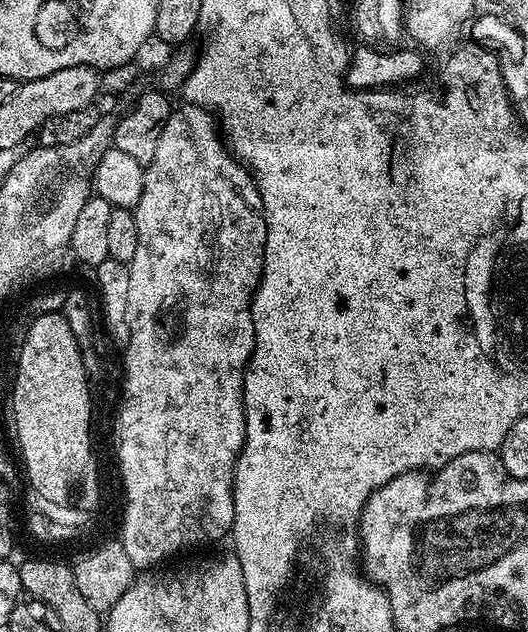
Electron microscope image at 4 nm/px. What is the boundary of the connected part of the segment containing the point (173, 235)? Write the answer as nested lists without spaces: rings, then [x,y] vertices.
[[[184,104],[173,109],[170,120],[166,120],[166,128],[162,128],[162,136],[158,139],[158,148],[154,151],[154,160],[147,163],[144,172],[144,192],[138,202],[134,213],[138,224],[138,252],[134,252],[134,260],[128,266],[130,276],[130,296],[128,297],[128,317],[132,327],[132,335],[128,341],[126,349],[123,351],[124,364],[122,363],[122,379],[124,378],[124,399],[120,402],[120,415],[116,418],[116,426],[120,429],[120,447],[116,454],[120,457],[120,478],[124,481],[124,527],[118,534],[119,541],[124,543],[126,556],[130,556],[130,564],[136,567],[137,571],[148,572],[159,567],[167,558],[172,558],[175,554],[180,554],[183,550],[192,550],[195,546],[204,546],[207,542],[216,542],[219,538],[229,537],[232,525],[234,524],[234,492],[232,491],[232,481],[236,471],[236,461],[240,455],[240,449],[244,447],[244,437],[246,436],[246,416],[244,415],[244,369],[248,367],[248,361],[252,355],[252,349],[256,347],[256,337],[254,336],[254,320],[252,319],[252,298],[256,295],[256,289],[260,286],[260,277],[264,271],[264,245],[266,244],[266,224],[264,223],[264,205],[260,202],[260,189],[256,186],[256,179],[252,177],[247,166],[241,164],[230,153],[221,131],[218,129],[218,122],[209,111],[201,106]]]

